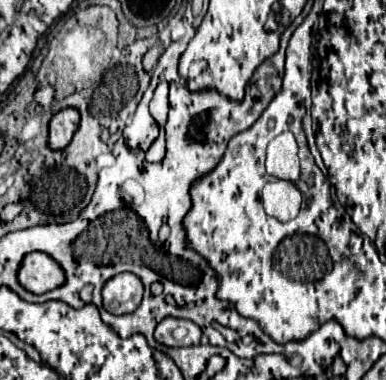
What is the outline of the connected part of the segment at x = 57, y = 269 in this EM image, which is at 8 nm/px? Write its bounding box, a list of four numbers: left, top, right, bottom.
[19,251,65,293]

